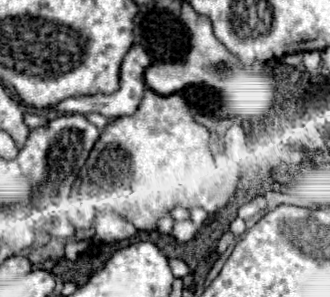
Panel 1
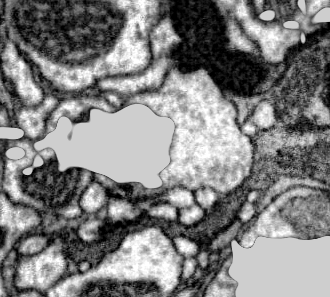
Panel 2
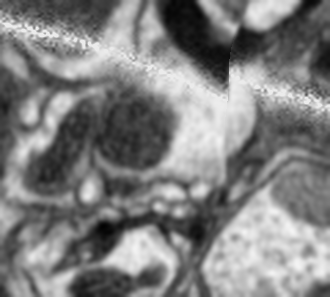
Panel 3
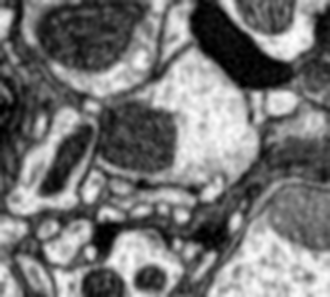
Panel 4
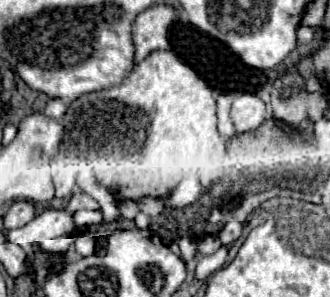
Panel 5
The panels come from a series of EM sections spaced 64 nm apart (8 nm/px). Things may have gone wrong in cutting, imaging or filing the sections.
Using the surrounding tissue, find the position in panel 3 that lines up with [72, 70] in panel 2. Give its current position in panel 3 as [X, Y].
[70, 59]

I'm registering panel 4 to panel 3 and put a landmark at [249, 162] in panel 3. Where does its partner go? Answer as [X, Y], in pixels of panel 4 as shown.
[247, 193]

